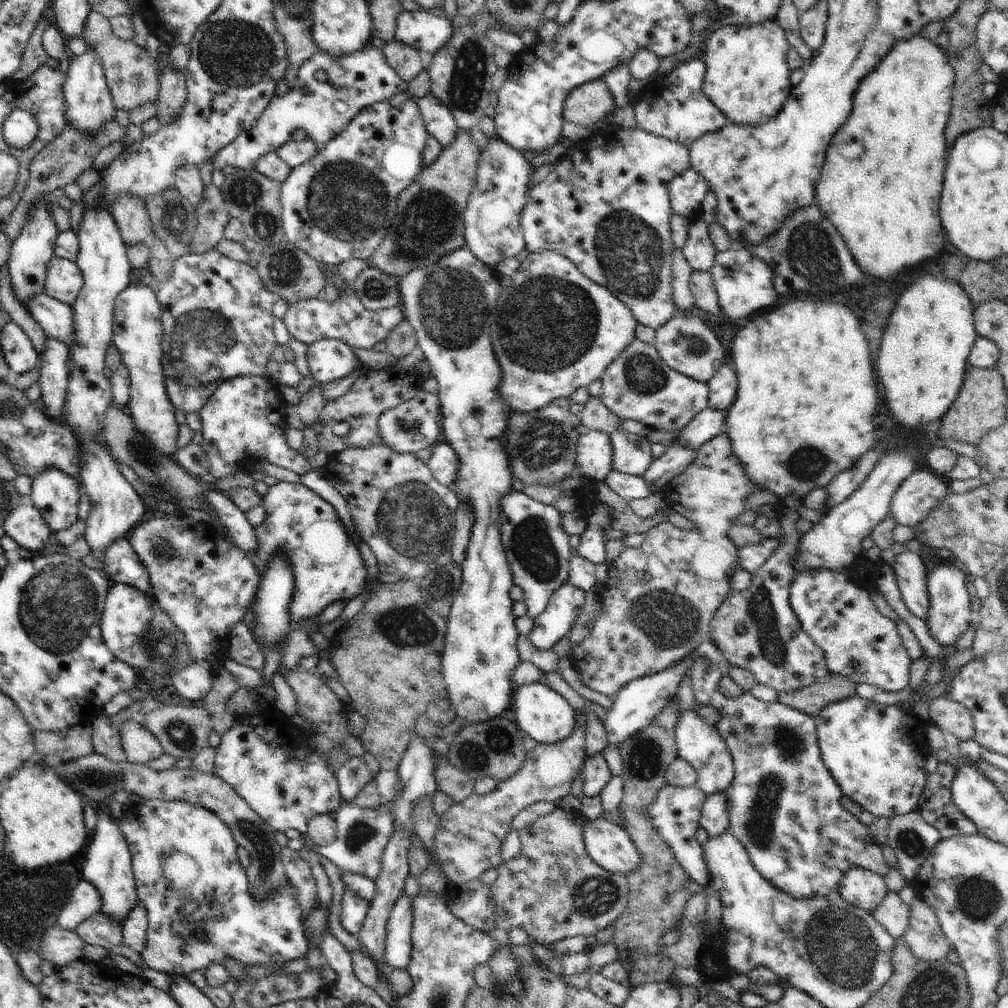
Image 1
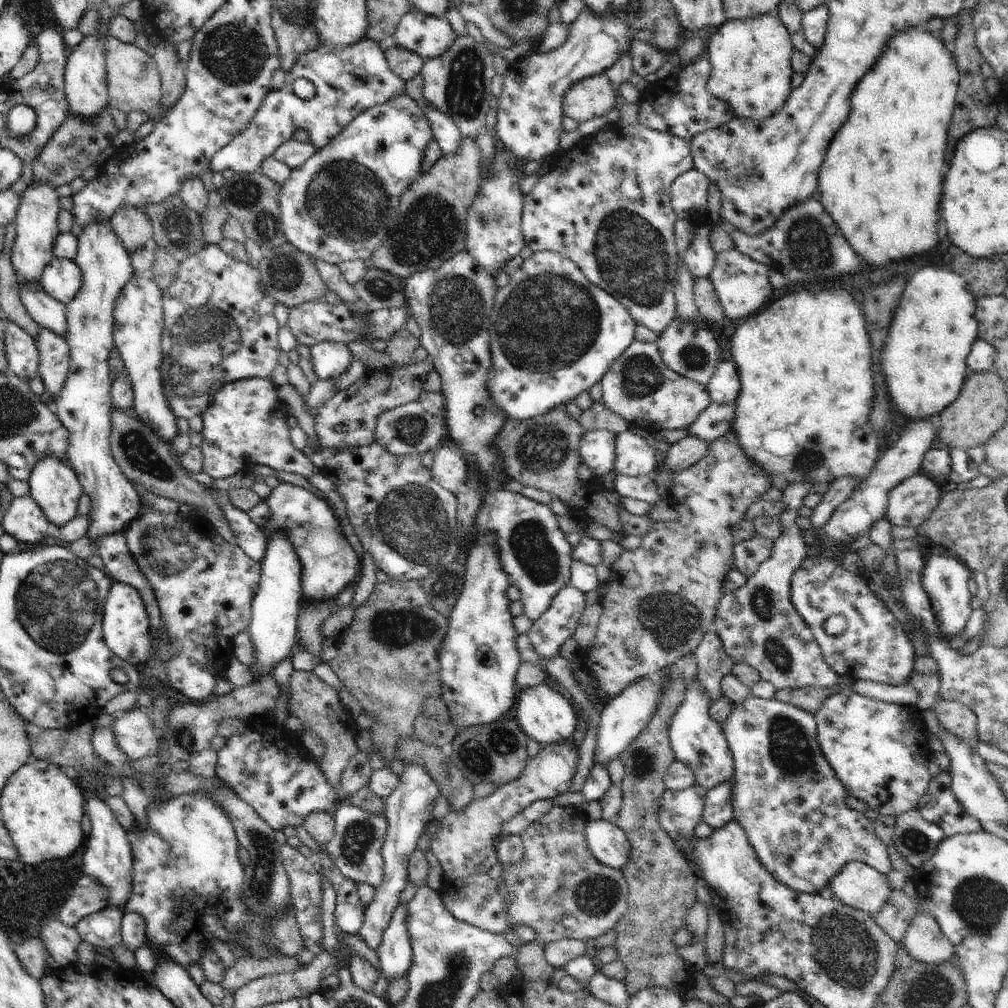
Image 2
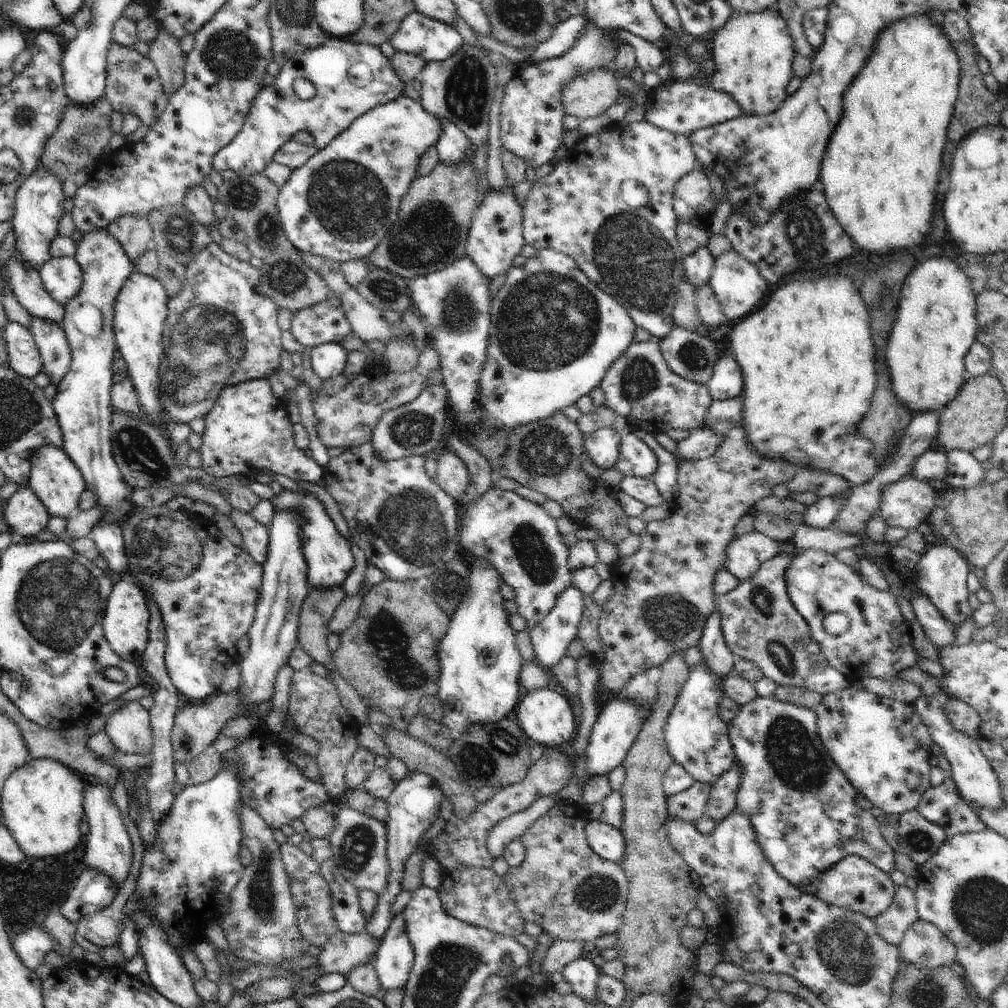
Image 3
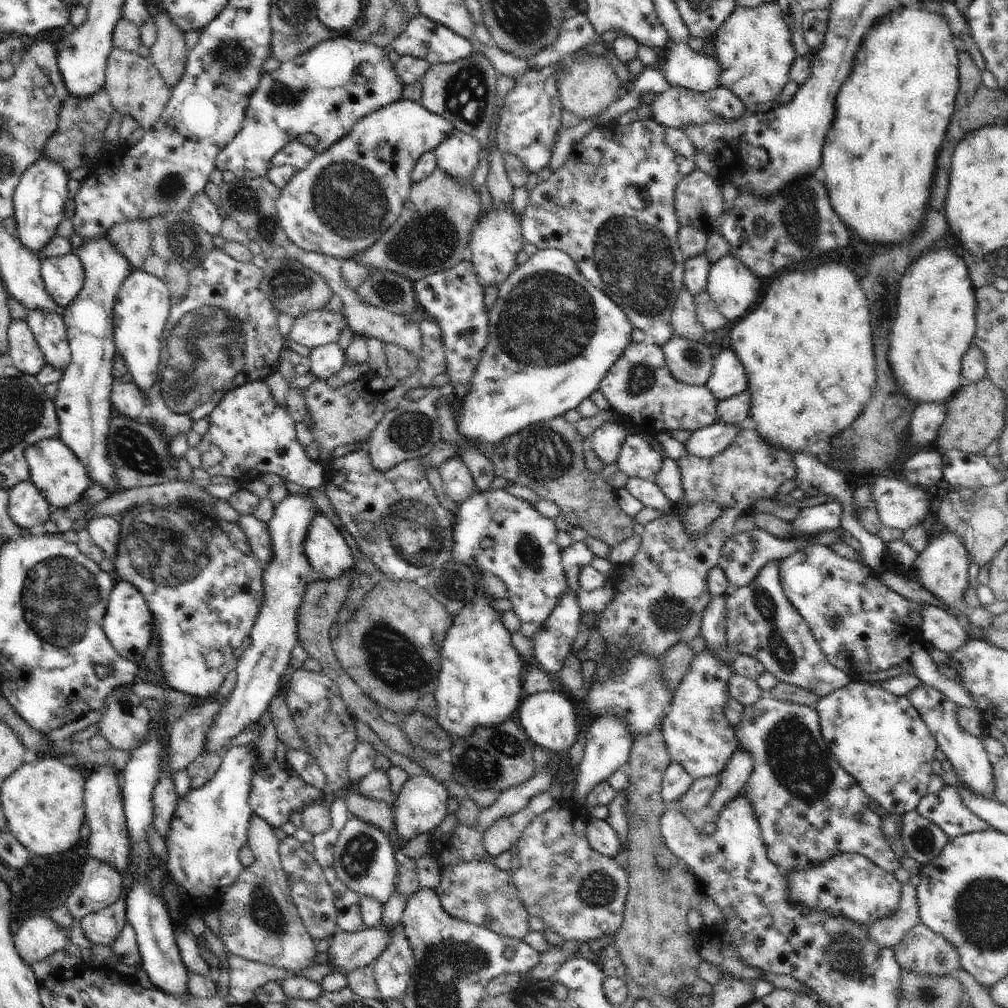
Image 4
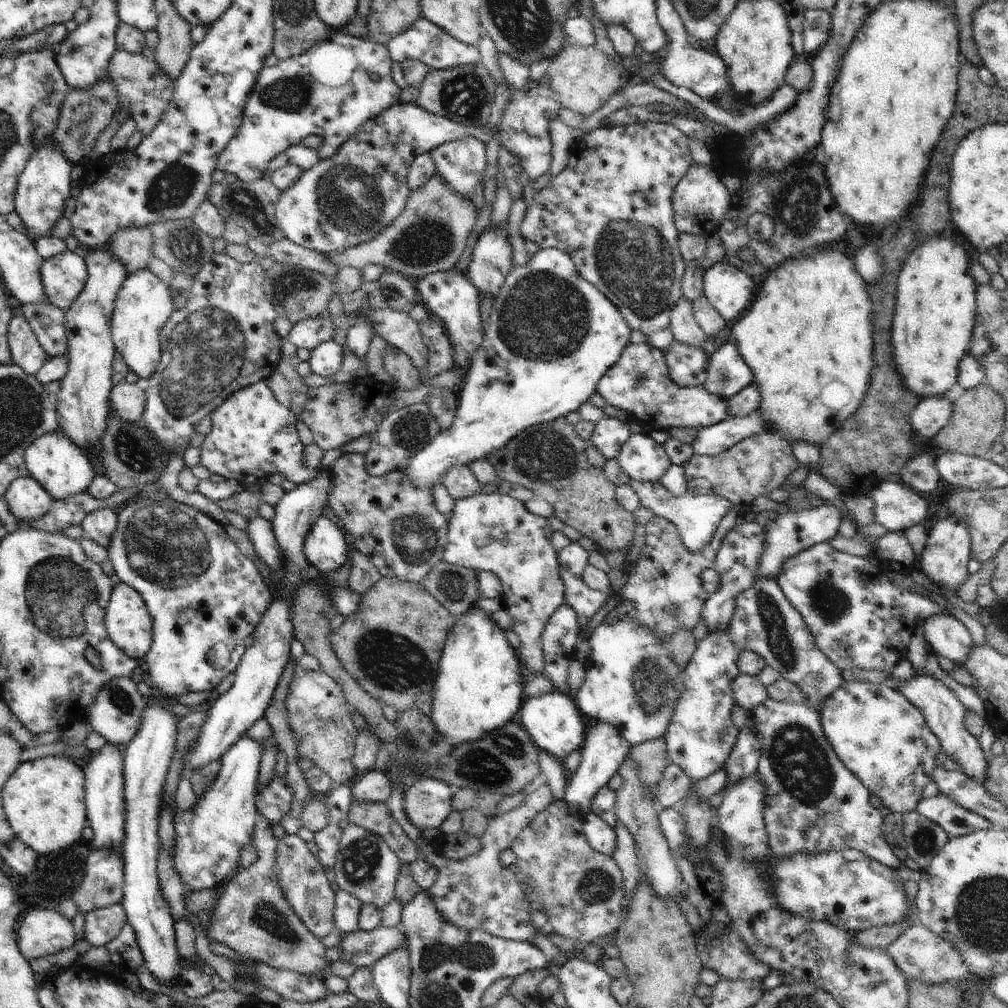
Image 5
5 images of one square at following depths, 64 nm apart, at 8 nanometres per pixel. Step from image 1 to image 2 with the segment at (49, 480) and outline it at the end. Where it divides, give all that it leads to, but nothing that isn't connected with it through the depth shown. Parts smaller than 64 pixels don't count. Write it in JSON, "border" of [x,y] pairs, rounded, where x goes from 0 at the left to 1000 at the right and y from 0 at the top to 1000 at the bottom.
{"border":[[[46,452],[34,462],[34,466],[32,466],[32,470],[28,475],[28,480],[30,482],[29,491],[36,500],[40,501],[44,512],[48,513],[50,520],[62,524],[69,516],[75,514],[82,484],[70,460],[58,456],[56,452]]]}

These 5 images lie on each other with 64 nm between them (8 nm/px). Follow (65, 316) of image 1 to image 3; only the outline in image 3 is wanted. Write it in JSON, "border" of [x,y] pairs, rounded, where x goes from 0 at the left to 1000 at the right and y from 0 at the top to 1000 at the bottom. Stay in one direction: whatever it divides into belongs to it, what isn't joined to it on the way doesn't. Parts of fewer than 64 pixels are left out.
{"border":[[[15,250],[6,260],[6,274],[18,300],[30,311],[31,314],[42,315],[54,321],[63,321],[64,303],[58,302],[42,282],[39,268],[24,262],[20,252]]]}

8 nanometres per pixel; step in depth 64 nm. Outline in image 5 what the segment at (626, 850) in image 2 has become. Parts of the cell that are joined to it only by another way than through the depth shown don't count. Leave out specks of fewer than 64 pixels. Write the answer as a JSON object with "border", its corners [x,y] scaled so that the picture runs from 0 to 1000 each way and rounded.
{"border":[[[587,805],[579,809],[578,825],[589,843],[601,849],[609,847],[612,838],[610,823]]]}

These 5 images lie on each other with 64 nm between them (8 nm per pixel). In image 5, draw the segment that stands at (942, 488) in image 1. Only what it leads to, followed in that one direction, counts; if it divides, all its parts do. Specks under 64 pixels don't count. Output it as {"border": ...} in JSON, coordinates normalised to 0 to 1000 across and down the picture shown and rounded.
{"border":[[[875,478],[861,490],[868,498],[869,519],[883,527],[899,527],[919,514],[921,498],[903,482],[893,478]]]}

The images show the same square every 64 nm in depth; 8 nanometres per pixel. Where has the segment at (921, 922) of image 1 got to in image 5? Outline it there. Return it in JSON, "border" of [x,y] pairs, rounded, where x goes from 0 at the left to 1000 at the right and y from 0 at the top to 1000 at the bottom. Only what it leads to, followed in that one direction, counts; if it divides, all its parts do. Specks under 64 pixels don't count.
{"border":[[[913,915],[903,919],[891,933],[887,933],[881,940],[878,940],[877,944],[889,954],[889,958],[900,969],[911,970],[919,977],[937,976],[942,972],[948,972],[955,977],[957,971],[964,968],[958,956],[954,954],[954,948],[944,937],[927,927]]]}

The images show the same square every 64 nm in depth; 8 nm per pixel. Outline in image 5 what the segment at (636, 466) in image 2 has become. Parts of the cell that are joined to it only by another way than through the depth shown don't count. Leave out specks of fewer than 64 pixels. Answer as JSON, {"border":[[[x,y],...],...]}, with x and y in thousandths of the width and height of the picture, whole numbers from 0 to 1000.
{"border":[[[638,430],[628,431],[621,437],[612,456],[626,475],[643,478],[655,476],[667,460],[657,439]]]}

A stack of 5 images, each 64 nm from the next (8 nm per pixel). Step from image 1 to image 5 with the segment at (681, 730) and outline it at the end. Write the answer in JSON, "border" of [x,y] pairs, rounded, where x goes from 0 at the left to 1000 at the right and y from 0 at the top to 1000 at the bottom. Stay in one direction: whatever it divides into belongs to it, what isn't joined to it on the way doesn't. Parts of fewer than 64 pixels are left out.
{"border":[[[721,625],[701,627],[691,639],[690,647],[679,666],[679,685],[669,700],[663,718],[661,736],[663,752],[673,758],[690,776],[718,762],[720,753],[732,736],[733,724],[726,718],[726,702],[730,697],[726,675],[735,669],[730,661],[734,645],[724,635]]]}

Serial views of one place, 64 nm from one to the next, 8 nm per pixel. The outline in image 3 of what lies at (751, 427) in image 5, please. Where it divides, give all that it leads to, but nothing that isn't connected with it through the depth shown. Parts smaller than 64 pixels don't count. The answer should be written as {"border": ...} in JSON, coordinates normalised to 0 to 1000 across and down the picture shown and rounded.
{"border":[[[693,425],[679,437],[672,438],[673,444],[667,450],[671,456],[671,462],[675,462],[677,456],[690,458],[690,456],[706,452],[716,440],[716,437],[718,437],[716,431],[710,431],[704,425]]]}

